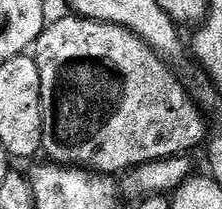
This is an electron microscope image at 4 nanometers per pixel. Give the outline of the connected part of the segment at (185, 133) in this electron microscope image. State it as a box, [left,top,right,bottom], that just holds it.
[35,16,206,175]

